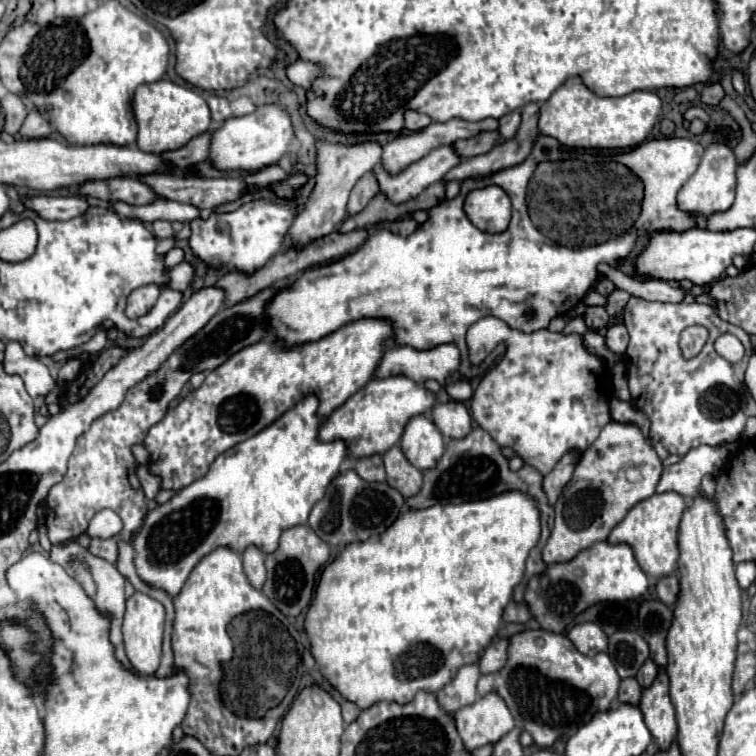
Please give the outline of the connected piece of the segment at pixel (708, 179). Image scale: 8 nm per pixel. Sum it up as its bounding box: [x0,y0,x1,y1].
[679,141,737,215]

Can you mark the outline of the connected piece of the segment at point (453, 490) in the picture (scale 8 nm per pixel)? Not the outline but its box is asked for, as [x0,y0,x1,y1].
[407,427,555,577]

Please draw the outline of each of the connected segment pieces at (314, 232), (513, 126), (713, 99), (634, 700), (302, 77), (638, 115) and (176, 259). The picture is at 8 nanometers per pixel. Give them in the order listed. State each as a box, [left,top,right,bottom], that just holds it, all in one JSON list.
[[285,141,383,249],[499,111,521,141],[701,83,725,106],[619,677,641,705],[287,61,323,87],[539,77,661,149],[164,247,184,269]]

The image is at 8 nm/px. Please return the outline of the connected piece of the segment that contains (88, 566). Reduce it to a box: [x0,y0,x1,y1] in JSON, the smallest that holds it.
[51,541,131,669]

